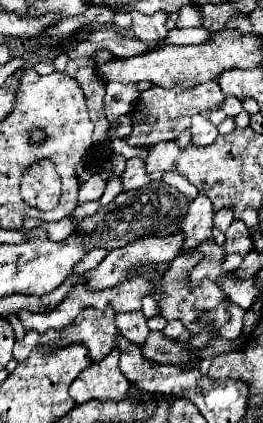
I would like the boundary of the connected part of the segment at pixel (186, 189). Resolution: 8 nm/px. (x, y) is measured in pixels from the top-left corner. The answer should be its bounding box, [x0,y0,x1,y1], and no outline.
[165,174,197,200]

